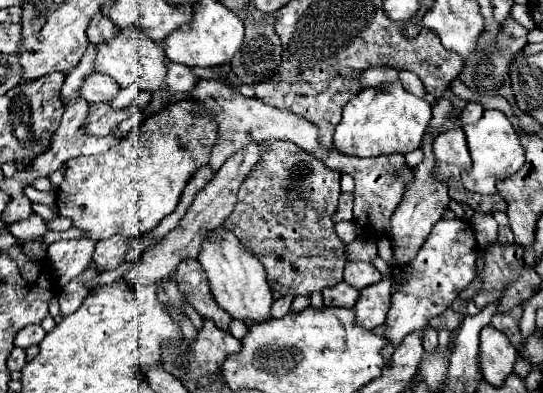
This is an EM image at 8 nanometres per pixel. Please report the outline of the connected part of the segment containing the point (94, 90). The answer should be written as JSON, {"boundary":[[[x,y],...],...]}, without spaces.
{"boundary":[[[91,74],[87,80],[83,80],[83,86],[79,88],[79,96],[85,98],[89,104],[93,102],[111,102],[115,94],[119,92],[119,86],[105,74]]]}

